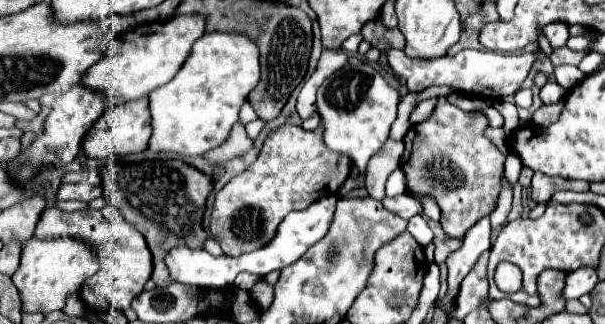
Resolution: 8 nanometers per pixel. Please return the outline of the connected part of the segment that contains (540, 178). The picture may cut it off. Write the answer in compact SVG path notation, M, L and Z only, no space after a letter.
M535 173L533 175L533 187L531 187L531 197L537 203L549 201L551 195L559 189L571 189L571 191L589 191L589 183L583 181L567 181L567 179L559 179L559 177L549 177L543 173Z

